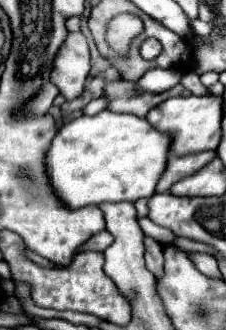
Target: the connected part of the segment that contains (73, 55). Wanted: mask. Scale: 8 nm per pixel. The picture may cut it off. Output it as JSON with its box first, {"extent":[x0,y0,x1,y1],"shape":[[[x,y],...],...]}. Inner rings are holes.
{"extent":[49,33,89,101],"shape":[[[67,33],[65,43],[61,45],[49,81],[59,89],[59,93],[73,101],[83,93],[85,79],[89,73],[89,47],[83,33]]]}

